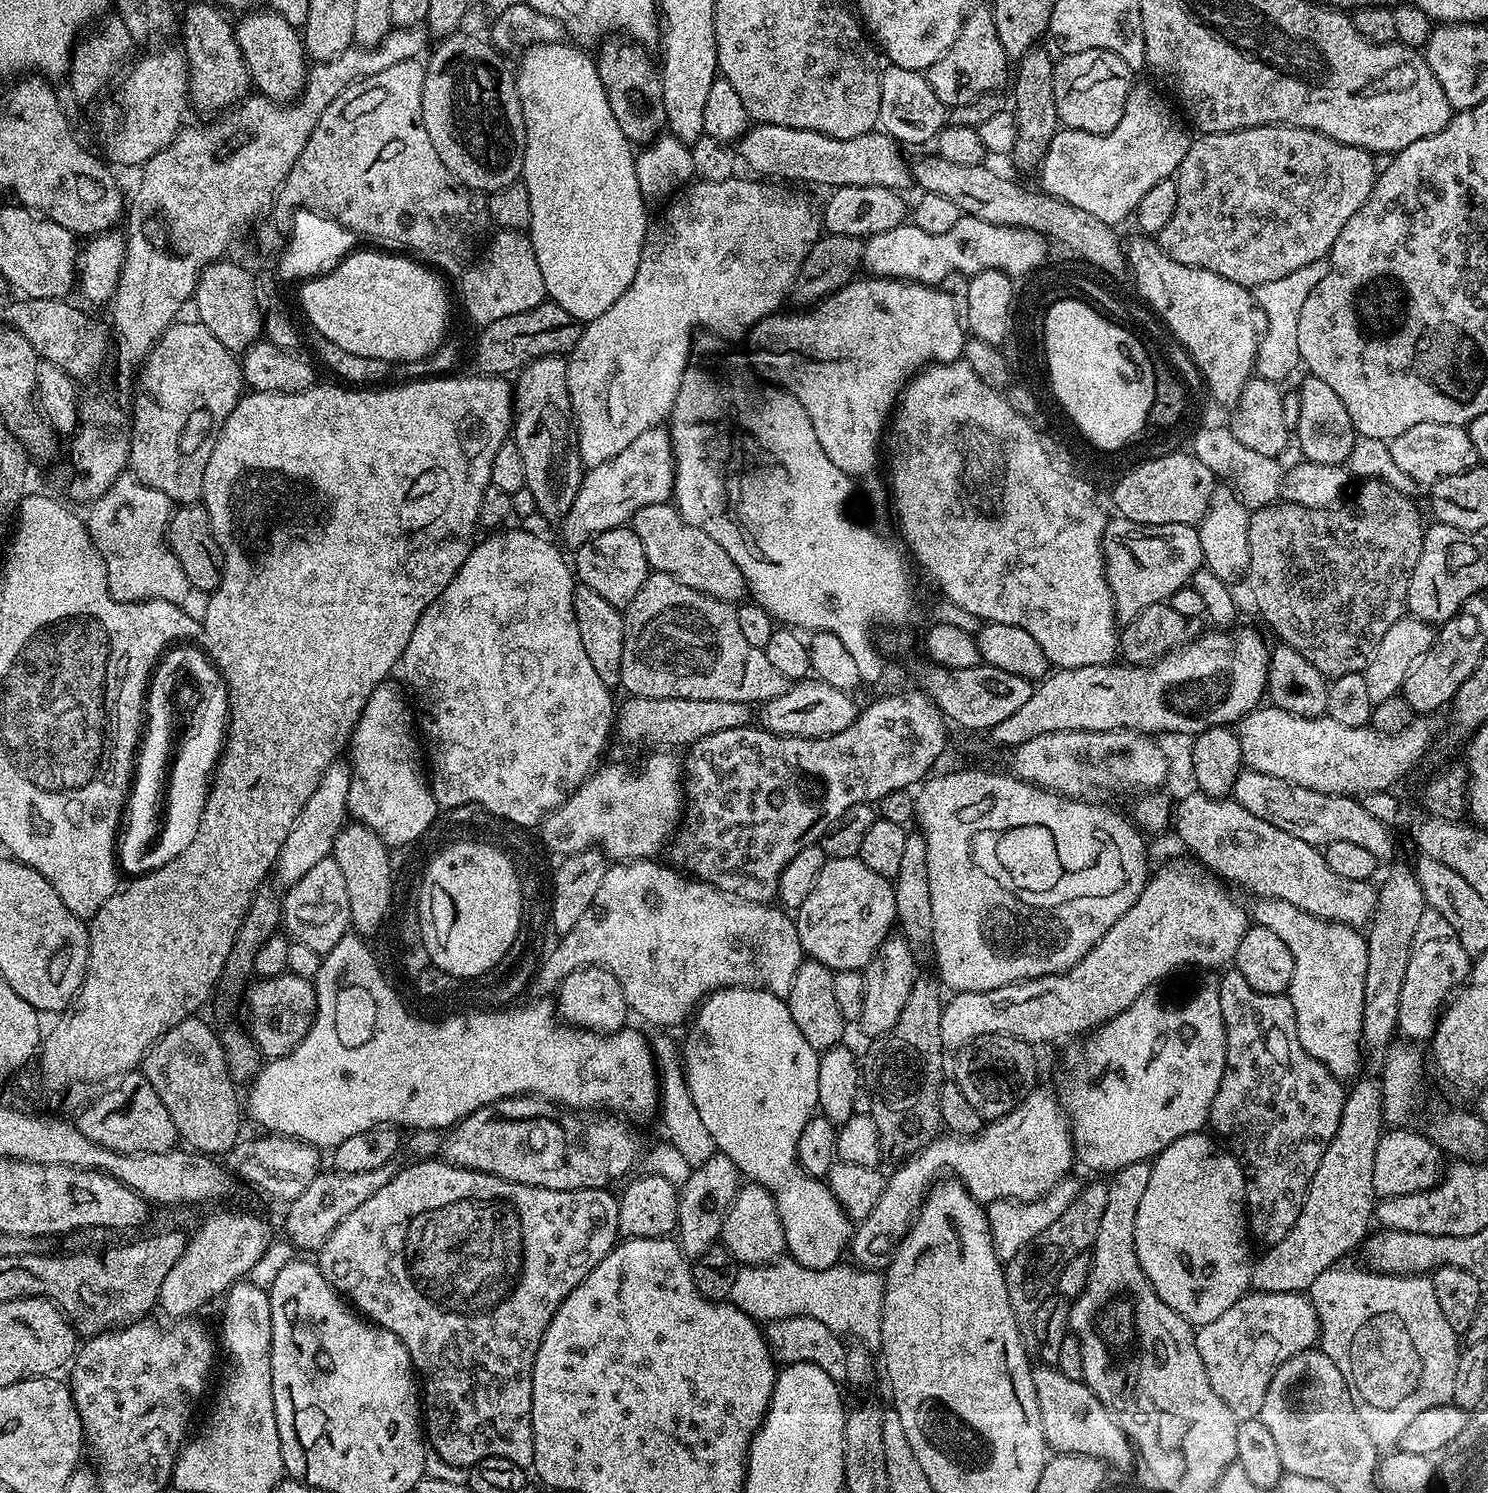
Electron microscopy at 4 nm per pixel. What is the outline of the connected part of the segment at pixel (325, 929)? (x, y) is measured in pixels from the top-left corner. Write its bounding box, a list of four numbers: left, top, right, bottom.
[283,859,351,954]

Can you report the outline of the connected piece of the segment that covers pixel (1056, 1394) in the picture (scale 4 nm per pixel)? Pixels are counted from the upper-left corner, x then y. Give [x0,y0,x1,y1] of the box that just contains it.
[1032,1363,1134,1470]

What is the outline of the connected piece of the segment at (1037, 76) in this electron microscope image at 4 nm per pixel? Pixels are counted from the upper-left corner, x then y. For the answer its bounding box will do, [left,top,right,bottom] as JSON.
[1010,46,1058,172]

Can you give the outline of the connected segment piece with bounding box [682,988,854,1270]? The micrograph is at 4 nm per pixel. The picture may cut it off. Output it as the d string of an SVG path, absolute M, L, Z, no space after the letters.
M719 988L717 992L712 992L704 999L704 1003L696 1009L691 1017L690 1025L692 1029L688 1032L688 1037L684 1040L684 1060L682 1056L682 1071L684 1078L688 1082L690 1098L694 1098L694 1106L698 1106L698 1114L702 1117L702 1122L706 1125L706 1130L716 1143L716 1151L730 1160L737 1168L739 1175L745 1181L760 1184L774 1198L778 1206L778 1214L782 1218L782 1230L784 1231L784 1246L787 1255L793 1260L797 1260L802 1266L813 1268L814 1270L826 1270L837 1267L841 1263L840 1255L845 1255L849 1247L854 1231L854 1221L844 1212L843 1206L834 1198L834 1194L828 1188L823 1179L815 1176L808 1176L800 1169L800 1164L796 1160L798 1150L798 1138L802 1138L802 1130L806 1127L806 1122L817 1111L816 1102L816 1066L818 1063L818 1053L806 1038L802 1038L802 1030L794 1023L794 1018L790 1018L790 1010L787 1003L781 997L763 992L757 988Z

